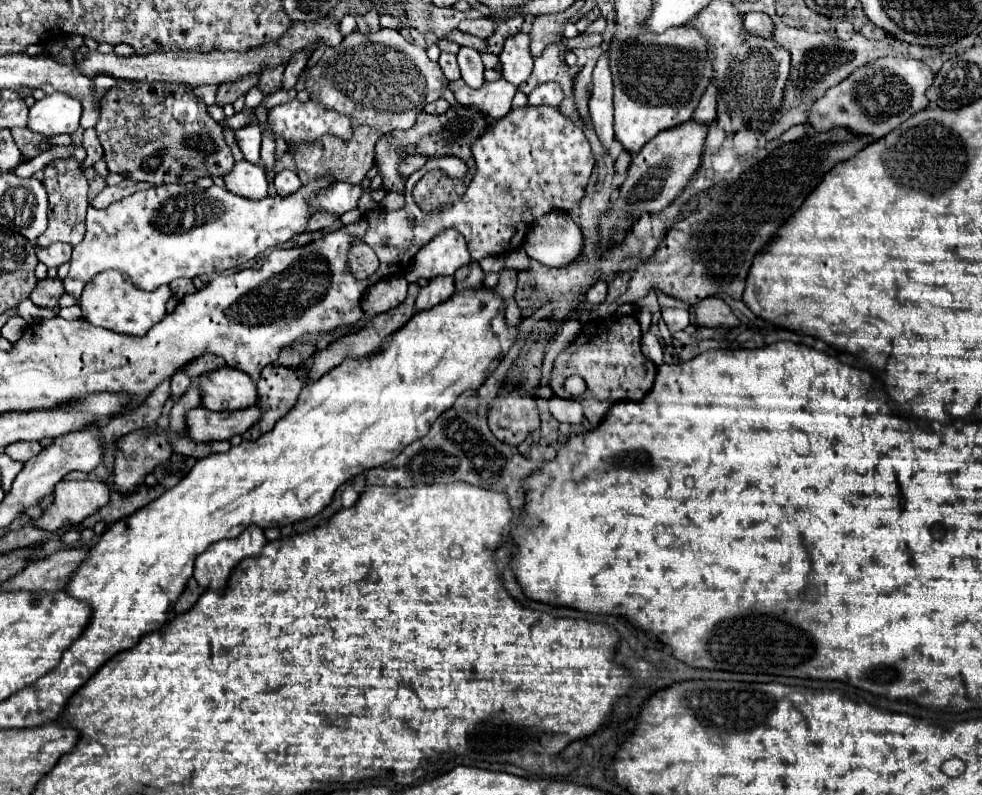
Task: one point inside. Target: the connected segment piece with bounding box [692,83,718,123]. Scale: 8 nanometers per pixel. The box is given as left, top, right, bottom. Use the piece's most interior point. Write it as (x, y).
(706, 113)

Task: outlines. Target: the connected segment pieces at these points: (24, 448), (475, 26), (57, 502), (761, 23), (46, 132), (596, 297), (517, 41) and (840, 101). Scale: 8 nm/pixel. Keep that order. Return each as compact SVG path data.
M16 441L12 445L6 447L6 455L10 455L16 461L26 463L30 457L34 457L36 453L40 453L40 443L38 441Z
M482 17L482 19L464 19L464 21L460 21L458 29L464 31L464 33L470 33L470 35L476 35L480 39L488 39L488 35L494 33L494 21L488 19L488 17Z
M92 479L60 481L52 495L52 505L44 509L40 519L32 521L34 527L44 531L58 531L66 525L82 523L88 515L96 513L110 499L108 485Z
M748 13L744 15L744 31L756 37L774 37L774 21L766 13Z
M52 93L30 107L26 127L32 133L44 137L64 135L64 133L70 135L80 125L80 113L82 113L80 101L62 93Z
M596 281L585 294L585 301L589 307L595 307L604 301L608 291L606 281Z
M520 31L514 37L506 39L504 51L500 53L502 77L512 85L520 85L528 79L534 67L534 57L530 55L530 35Z
M882 57L874 63L862 65L850 73L836 87L830 87L808 111L808 125L812 133L832 131L844 127L850 133L880 139L900 127L908 117L928 107L926 91L934 83L934 71L918 59Z

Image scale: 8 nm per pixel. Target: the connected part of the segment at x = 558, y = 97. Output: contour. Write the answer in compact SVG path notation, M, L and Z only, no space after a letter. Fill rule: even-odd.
M554 81L550 83L542 83L538 85L530 95L528 95L528 103L538 107L538 105L552 105L552 107L558 107L564 99L564 93L562 93L562 87Z

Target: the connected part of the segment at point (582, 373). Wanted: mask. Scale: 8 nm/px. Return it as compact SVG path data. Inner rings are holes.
M632 315L626 317L610 317L604 321L592 321L582 325L582 333L576 341L572 341L554 361L550 387L558 397L576 399L586 419L596 427L606 411L618 401L640 401L650 387L654 385L656 365L646 359L640 351L640 325ZM570 375L578 375L586 381L586 391L578 397L572 397L564 391L564 381Z

